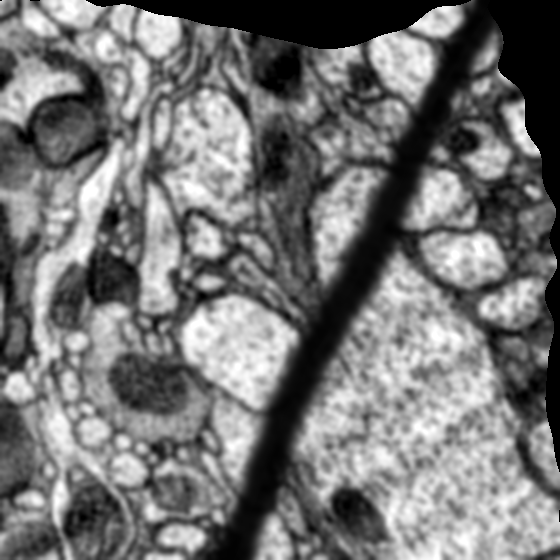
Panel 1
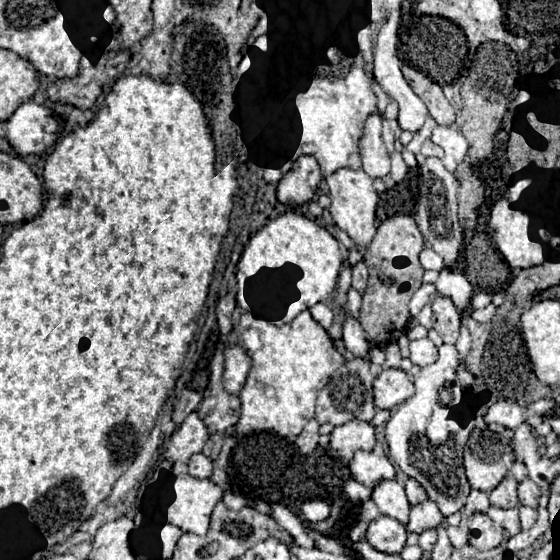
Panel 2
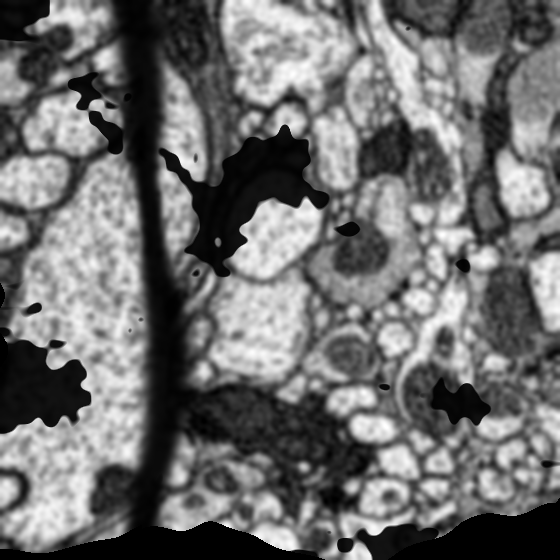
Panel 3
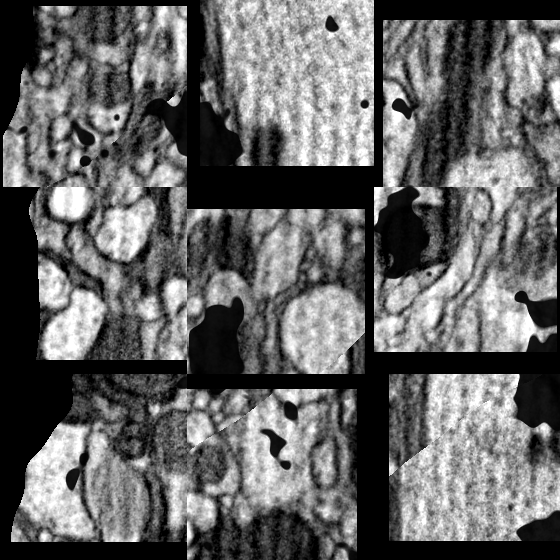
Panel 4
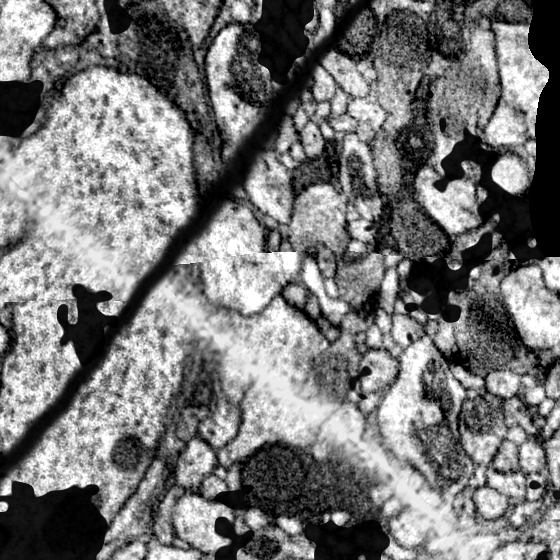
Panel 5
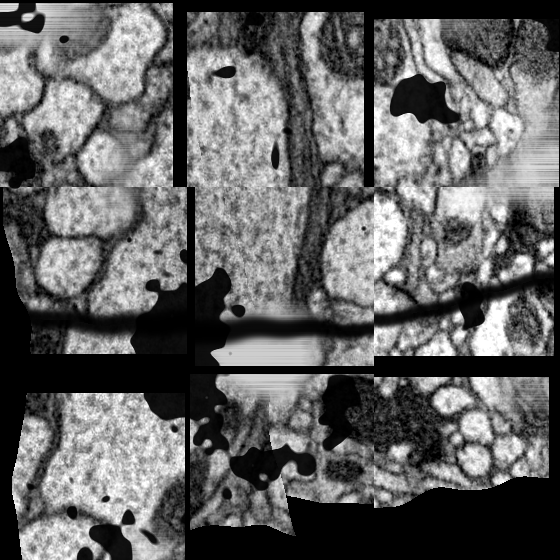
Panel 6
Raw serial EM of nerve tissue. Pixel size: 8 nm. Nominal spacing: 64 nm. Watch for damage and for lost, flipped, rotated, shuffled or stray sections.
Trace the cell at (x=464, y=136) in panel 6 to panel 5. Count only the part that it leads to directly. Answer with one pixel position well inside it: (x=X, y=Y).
(x=344, y=124)

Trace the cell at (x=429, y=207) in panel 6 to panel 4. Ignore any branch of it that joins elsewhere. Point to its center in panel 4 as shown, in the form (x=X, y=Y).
(x=277, y=260)

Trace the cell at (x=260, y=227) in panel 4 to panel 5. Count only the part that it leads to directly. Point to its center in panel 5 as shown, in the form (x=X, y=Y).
(x=287, y=135)

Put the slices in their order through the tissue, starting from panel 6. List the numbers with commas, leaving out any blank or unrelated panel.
6, 5, 2, 4, 3, 1

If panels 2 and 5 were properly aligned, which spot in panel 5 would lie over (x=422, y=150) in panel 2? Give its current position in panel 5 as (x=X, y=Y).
(x=337, y=121)

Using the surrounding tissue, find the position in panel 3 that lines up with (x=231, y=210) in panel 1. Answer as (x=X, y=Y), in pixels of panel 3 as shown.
(x=258, y=86)

